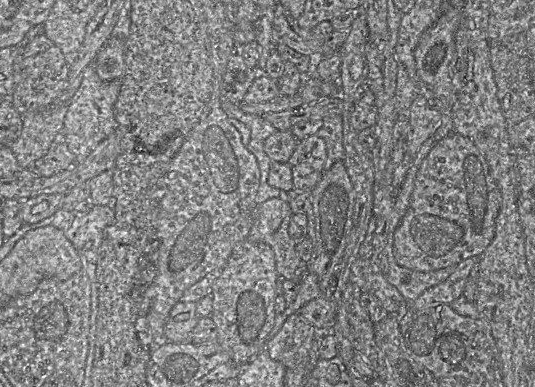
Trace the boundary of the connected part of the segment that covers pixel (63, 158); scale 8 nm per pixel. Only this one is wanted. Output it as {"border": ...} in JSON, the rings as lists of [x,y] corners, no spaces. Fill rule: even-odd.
{"border":[[[64,121],[64,131],[63,133],[58,136],[55,140],[55,142],[53,143],[52,147],[50,148],[49,152],[46,154],[46,156],[44,158],[42,158],[41,160],[33,163],[32,165],[30,165],[26,169],[28,172],[40,176],[40,177],[48,177],[48,176],[53,176],[65,171],[68,171],[72,168],[74,168],[78,163],[75,157],[73,156],[73,154],[70,152],[70,150],[68,149],[67,145],[66,145],[66,141],[65,141],[65,121]]]}

